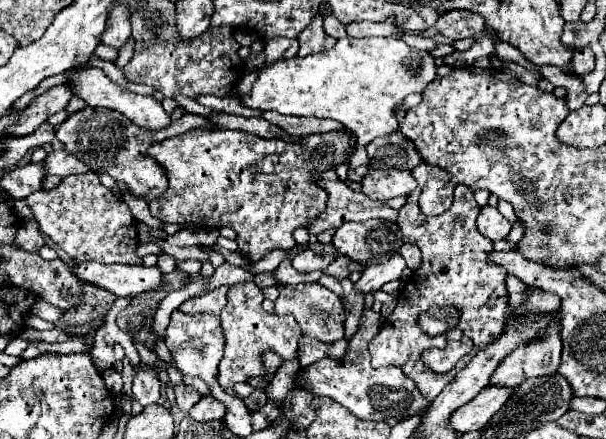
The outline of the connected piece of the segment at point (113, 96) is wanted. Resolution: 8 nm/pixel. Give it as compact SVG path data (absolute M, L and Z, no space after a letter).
M89 66L87 70L81 70L81 72L73 74L73 76L69 78L69 82L71 82L71 86L75 88L75 96L81 96L89 106L103 106L103 108L117 110L117 112L121 112L123 116L127 116L131 122L135 122L139 128L143 128L143 130L151 130L151 132L163 130L163 128L167 128L167 126L173 122L171 116L163 110L163 106L161 106L159 100L155 100L153 96L133 94L133 92L129 92L129 90L125 90L125 88L113 84L113 82L103 74L103 70L97 70L97 68L91 68L91 66Z

